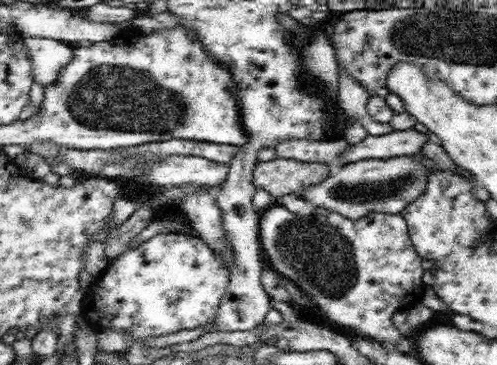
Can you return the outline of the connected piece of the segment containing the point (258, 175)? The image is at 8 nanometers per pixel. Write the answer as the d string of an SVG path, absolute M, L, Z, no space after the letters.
M273 159L261 162L254 169L254 182L259 192L270 194L275 198L282 198L288 194L302 195L312 187L324 184L333 171L323 162L302 162L294 159Z

